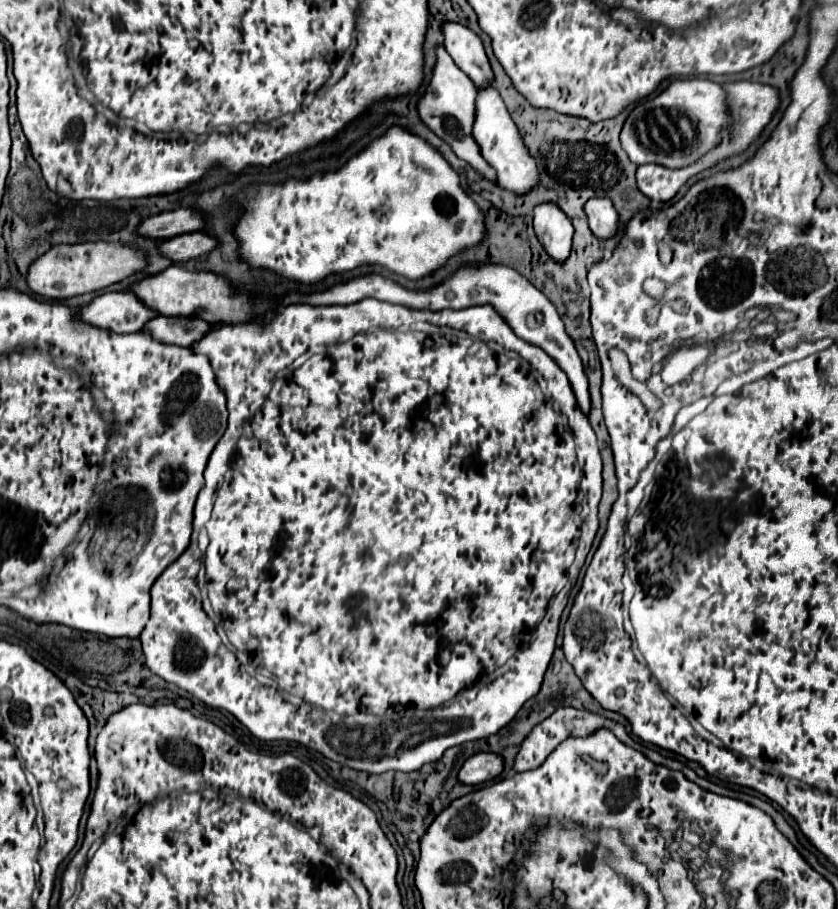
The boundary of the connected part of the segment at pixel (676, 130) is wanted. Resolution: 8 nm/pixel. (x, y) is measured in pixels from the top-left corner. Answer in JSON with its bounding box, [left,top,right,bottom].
[621,79,729,165]

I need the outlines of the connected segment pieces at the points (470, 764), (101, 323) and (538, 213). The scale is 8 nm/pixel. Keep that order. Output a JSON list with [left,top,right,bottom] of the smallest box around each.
[[457,753,503,785],[79,293,155,333],[533,201,573,261]]

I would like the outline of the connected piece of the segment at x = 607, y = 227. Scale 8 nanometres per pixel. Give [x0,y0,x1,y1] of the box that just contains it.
[583,197,619,239]

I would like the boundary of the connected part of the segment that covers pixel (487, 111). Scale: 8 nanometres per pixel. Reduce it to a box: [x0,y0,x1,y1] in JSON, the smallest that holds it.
[473,85,537,193]

